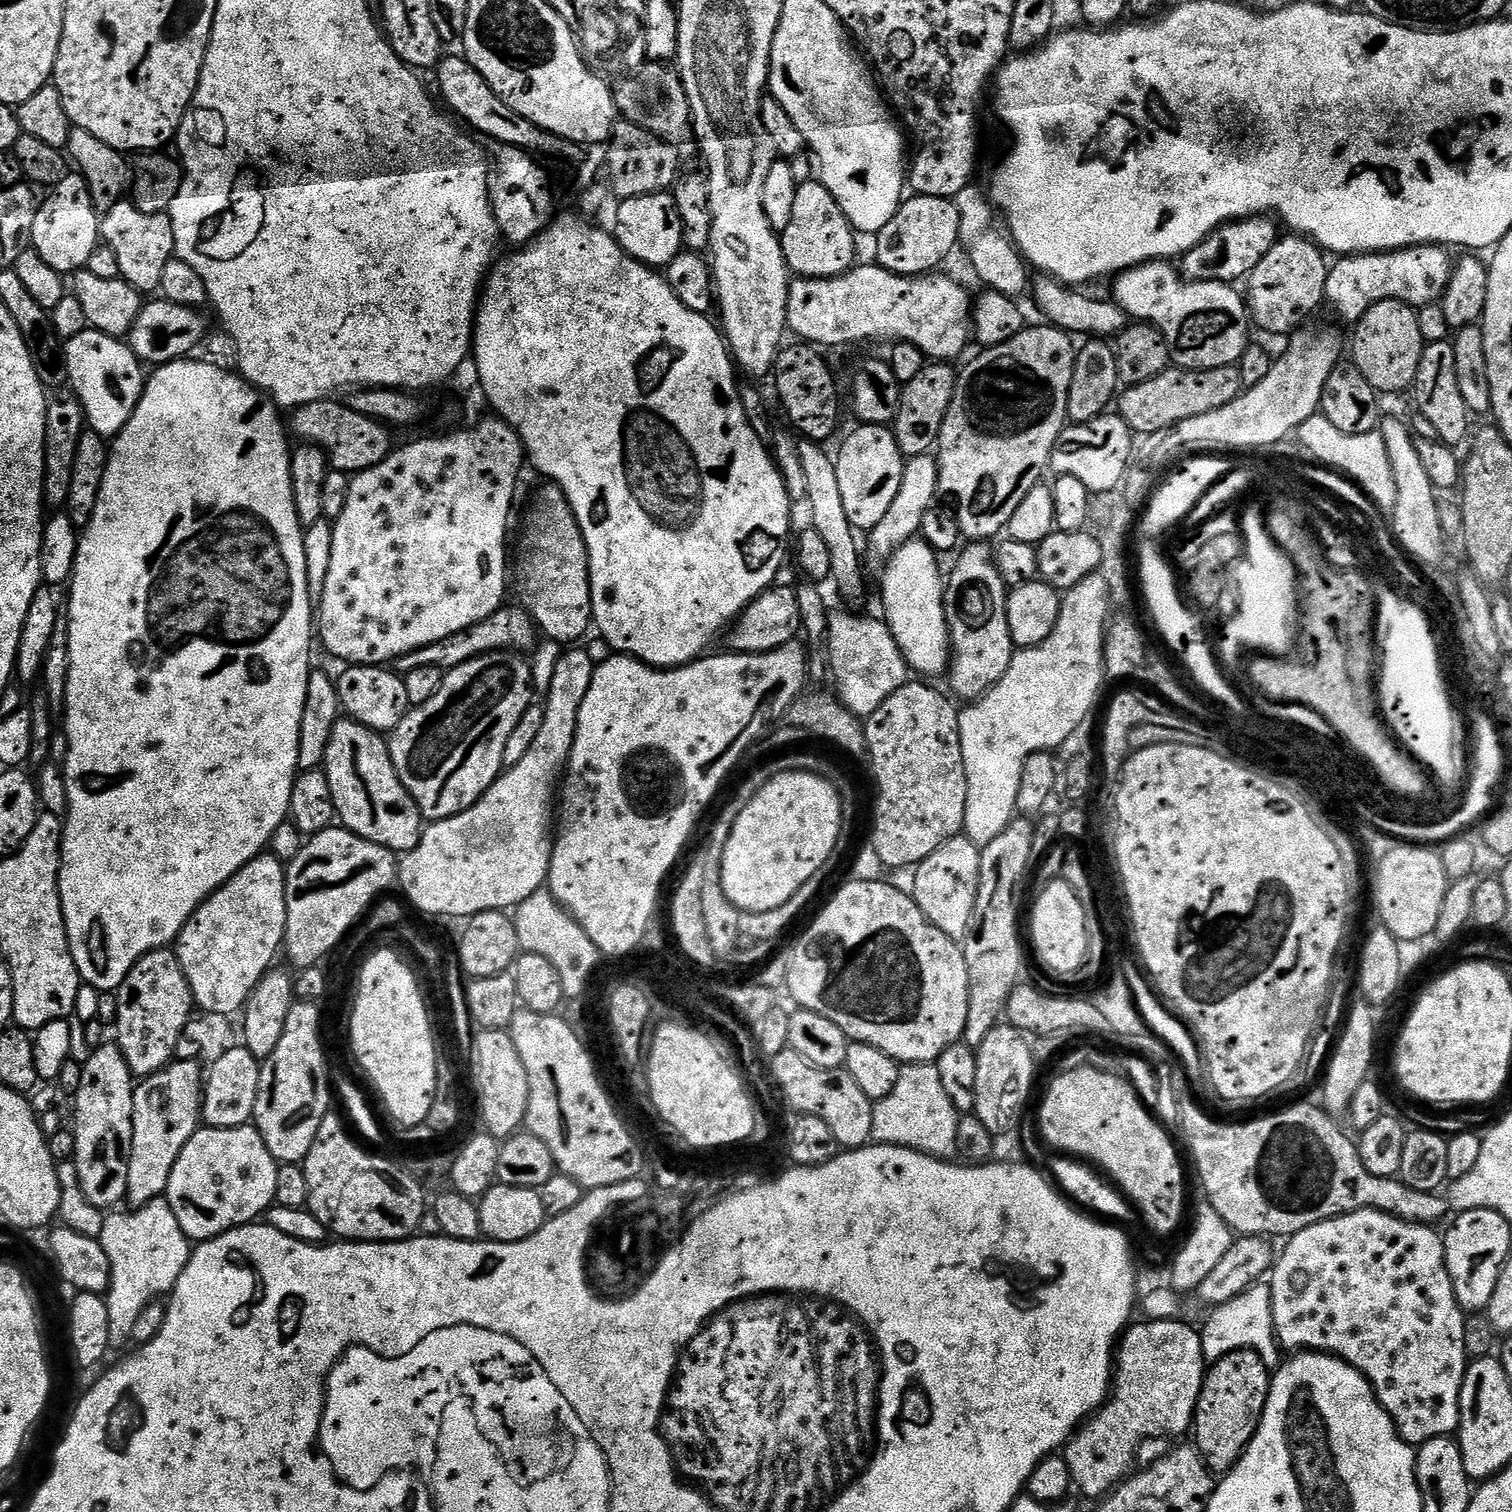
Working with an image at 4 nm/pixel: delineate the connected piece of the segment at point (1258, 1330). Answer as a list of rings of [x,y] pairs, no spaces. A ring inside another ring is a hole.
[[[1261,1282],[1246,1289],[1238,1298],[1230,1298],[1230,1302],[1215,1305],[1200,1332],[1202,1350],[1205,1361],[1221,1360],[1239,1348],[1249,1348],[1257,1352],[1267,1364],[1276,1366],[1281,1363],[1282,1356],[1278,1351],[1278,1341],[1274,1322],[1272,1321],[1272,1289],[1267,1283]]]

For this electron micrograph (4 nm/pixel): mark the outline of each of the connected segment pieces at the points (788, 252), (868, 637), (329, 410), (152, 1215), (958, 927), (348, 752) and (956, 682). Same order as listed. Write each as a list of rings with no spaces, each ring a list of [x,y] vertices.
[[[819,179],[797,183],[794,211],[790,214],[790,226],[780,236],[780,245],[789,269],[797,277],[830,278],[843,276],[857,263],[856,239],[851,222]]]
[[[833,610],[828,614],[828,633],[826,646],[829,653],[830,668],[833,679],[836,678],[837,695],[845,706],[861,718],[872,716],[882,706],[890,694],[894,694],[910,678],[910,669],[901,653],[897,640],[887,623],[880,618],[860,618],[844,610]]]
[[[325,398],[323,400],[315,400],[309,404],[302,405],[301,408],[295,409],[291,413],[292,424],[290,420],[290,428],[293,433],[297,432],[301,437],[301,441],[309,444],[318,444],[324,449],[328,455],[329,465],[337,472],[347,472],[355,474],[357,472],[365,472],[370,470],[370,466],[378,466],[378,462],[382,462],[387,458],[388,453],[393,451],[392,436],[387,427],[378,420],[366,418],[366,414],[358,414],[354,410],[348,408],[347,403],[336,401],[336,398]]]
[[[166,1198],[151,1200],[141,1208],[127,1211],[113,1211],[105,1215],[99,1238],[102,1250],[106,1250],[106,1258],[110,1258],[106,1299],[110,1336],[114,1342],[131,1341],[134,1322],[138,1322],[142,1310],[171,1293],[182,1270],[188,1265],[193,1249],[188,1235],[182,1226],[178,1226],[178,1218],[174,1218],[174,1210],[170,1210],[170,1202]]]
[[[961,834],[938,846],[938,850],[930,854],[930,858],[926,858],[914,868],[916,877],[912,880],[912,888],[910,887],[912,899],[931,924],[938,926],[942,934],[957,942],[963,941],[968,935],[972,915],[976,913],[981,851],[981,845]]]
[[[342,718],[331,731],[323,765],[330,782],[337,819],[343,827],[397,854],[418,846],[424,819],[420,807],[398,778],[387,739],[381,733],[354,719]]]
[[[972,542],[967,546],[959,549],[956,565],[946,576],[944,609],[950,644],[954,649],[946,680],[952,683],[953,697],[961,696],[964,702],[975,702],[1000,681],[1002,674],[1006,674],[1014,655],[1014,645],[1008,621],[1010,588],[996,568],[993,545]]]

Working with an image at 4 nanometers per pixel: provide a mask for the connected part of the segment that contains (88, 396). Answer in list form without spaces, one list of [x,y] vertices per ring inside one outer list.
[[[89,328],[74,338],[63,341],[68,381],[80,405],[84,407],[86,424],[105,438],[114,438],[130,422],[144,393],[145,365],[132,353],[123,339]]]

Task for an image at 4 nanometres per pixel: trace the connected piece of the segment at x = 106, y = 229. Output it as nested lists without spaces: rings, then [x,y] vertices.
[[[125,198],[103,213],[100,234],[103,243],[108,244],[110,250],[114,250],[123,280],[142,294],[155,293],[162,282],[162,270],[166,270],[166,262],[174,259],[176,250],[174,226],[167,212],[146,214],[138,210],[138,206],[131,199]]]

